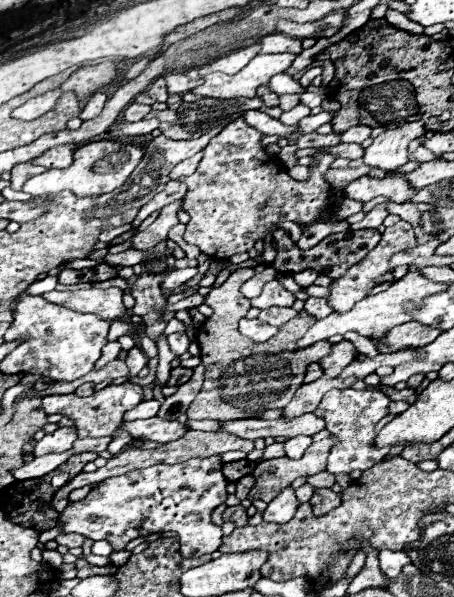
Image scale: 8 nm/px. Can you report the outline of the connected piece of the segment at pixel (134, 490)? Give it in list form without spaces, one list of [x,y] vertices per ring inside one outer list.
[[[220,457],[188,459],[178,465],[152,465],[102,481],[82,501],[68,503],[58,523],[62,531],[74,531],[88,539],[106,539],[114,551],[122,551],[136,537],[174,531],[180,541],[180,555],[212,555],[222,543],[222,529],[212,525],[210,515],[226,501],[226,485]]]

